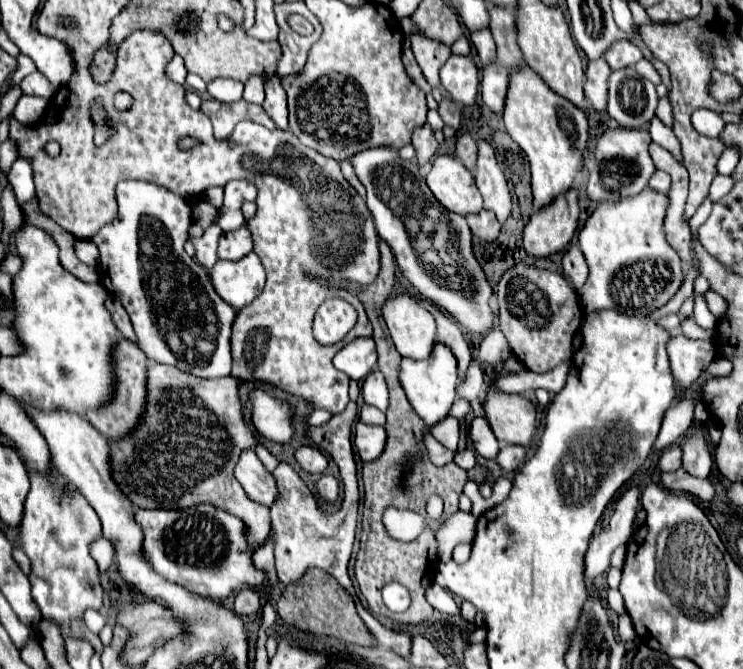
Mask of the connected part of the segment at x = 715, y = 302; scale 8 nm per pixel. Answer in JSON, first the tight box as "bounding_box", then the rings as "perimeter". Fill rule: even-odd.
{"bounding_box":[705,292,727,316],"perimeter":[[[707,292],[707,294],[705,294],[705,300],[707,300],[709,310],[711,310],[715,316],[723,316],[723,314],[727,312],[727,302],[725,302],[721,296],[715,296],[713,292]]]}

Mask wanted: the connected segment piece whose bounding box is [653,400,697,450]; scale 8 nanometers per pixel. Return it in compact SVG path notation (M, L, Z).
M683 400L683 402L673 402L673 408L665 412L661 432L655 442L655 450L667 450L679 436L683 436L693 420L693 410L695 410L697 400Z

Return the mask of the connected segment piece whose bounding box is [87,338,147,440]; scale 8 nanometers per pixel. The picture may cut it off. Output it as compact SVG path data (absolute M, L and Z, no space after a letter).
M119 338L115 348L115 372L117 372L117 396L101 410L87 412L87 420L109 440L119 440L127 432L139 426L139 416L143 416L143 404L147 404L147 356L137 344Z

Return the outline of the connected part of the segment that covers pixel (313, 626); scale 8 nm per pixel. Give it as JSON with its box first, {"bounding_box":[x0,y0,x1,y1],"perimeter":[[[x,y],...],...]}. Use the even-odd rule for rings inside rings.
{"bounding_box":[277,570,377,646],"perimeter":[[[309,570],[303,580],[295,584],[295,588],[285,588],[279,602],[277,602],[277,612],[279,616],[289,624],[295,626],[297,630],[313,632],[313,634],[323,634],[323,636],[333,636],[343,642],[359,644],[359,646],[377,646],[375,638],[359,618],[355,610],[355,602],[349,596],[345,588],[341,588],[327,572],[323,570]]]}

